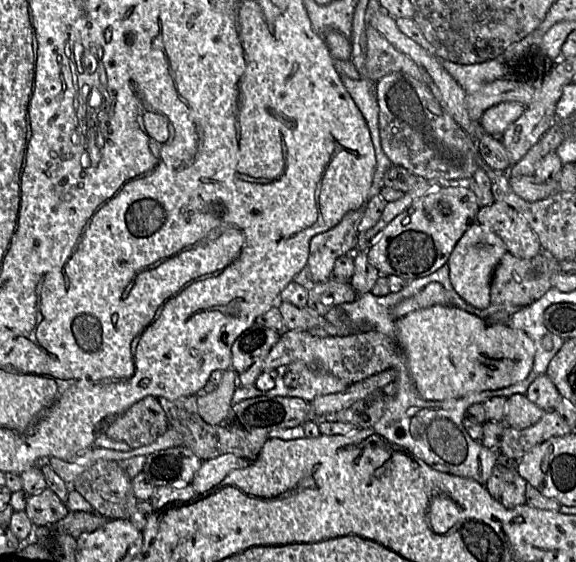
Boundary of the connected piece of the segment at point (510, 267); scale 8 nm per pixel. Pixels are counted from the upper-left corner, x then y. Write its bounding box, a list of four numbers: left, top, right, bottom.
[490,251,560,306]

